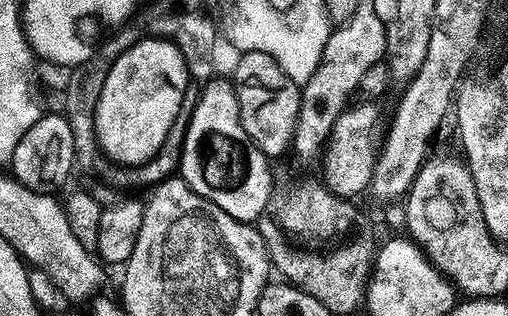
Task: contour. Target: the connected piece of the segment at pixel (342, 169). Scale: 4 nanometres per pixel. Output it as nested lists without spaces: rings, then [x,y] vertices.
[[[360,101],[354,107],[349,106],[338,116],[334,130],[330,132],[330,140],[324,151],[324,185],[337,197],[354,199],[357,193],[365,194],[369,190],[373,167],[380,150],[380,138],[384,133],[382,113],[377,105],[379,104],[374,101]]]

